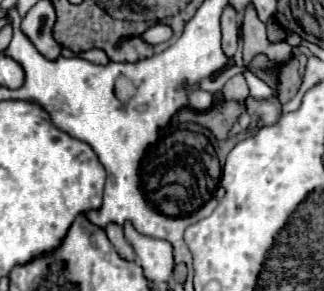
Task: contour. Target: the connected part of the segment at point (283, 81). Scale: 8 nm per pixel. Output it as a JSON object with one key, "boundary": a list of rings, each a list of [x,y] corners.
{"boundary":[[[296,56],[288,64],[278,66],[278,82],[280,82],[278,98],[284,104],[298,92],[298,88],[302,84],[302,78],[298,74],[298,58]]]}

